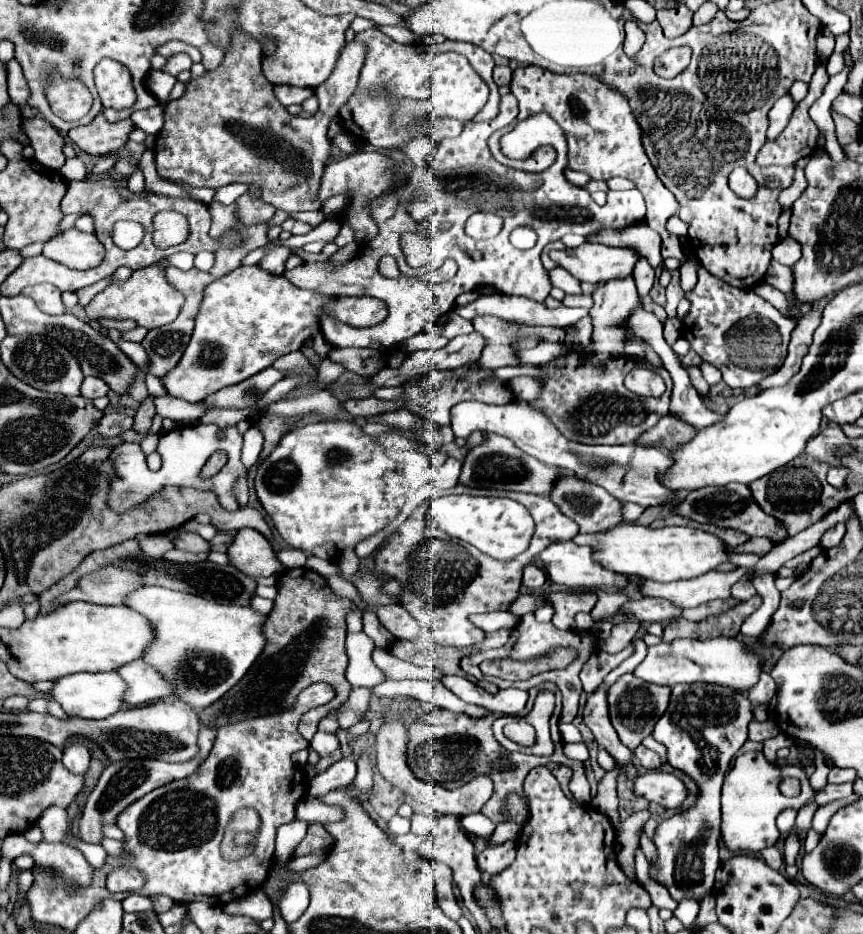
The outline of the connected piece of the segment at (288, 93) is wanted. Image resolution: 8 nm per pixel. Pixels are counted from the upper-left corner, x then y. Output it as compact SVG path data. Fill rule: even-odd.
M276 85L276 87L274 87L274 93L276 93L278 101L280 101L284 107L288 107L288 105L306 101L314 91L312 91L312 89L298 89L298 87L292 87L292 85Z

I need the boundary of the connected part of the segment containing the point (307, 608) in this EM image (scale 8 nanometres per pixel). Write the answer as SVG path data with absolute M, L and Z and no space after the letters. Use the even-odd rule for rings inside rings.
M286 569L284 575L278 577L278 595L274 599L274 609L266 617L262 633L266 635L266 647L262 655L254 661L254 667L238 681L238 687L228 691L224 699L212 703L210 707L200 711L200 721L210 727L222 727L228 723L236 723L240 719L250 719L258 715L268 715L274 711L282 711L290 707L294 697L312 683L326 681L336 689L336 697L324 707L310 709L300 719L300 735L310 741L318 729L322 717L330 711L338 709L350 693L350 683L344 677L348 667L346 655L346 617L356 611L358 605L346 597L336 595L328 581L306 569Z

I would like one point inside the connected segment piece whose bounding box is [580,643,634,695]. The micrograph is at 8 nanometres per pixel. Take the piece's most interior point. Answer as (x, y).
(600, 663)

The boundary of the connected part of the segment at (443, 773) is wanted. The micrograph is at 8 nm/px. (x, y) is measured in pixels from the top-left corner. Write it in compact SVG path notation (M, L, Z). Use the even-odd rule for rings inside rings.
M560 705L554 711L554 717L550 721L552 725L552 741L556 745L552 757L536 757L536 755L524 755L524 753L512 753L506 751L492 735L492 721L494 715L488 715L486 719L470 719L466 715L456 715L456 713L448 713L448 711L436 711L436 715L428 715L426 719L420 719L416 723L412 723L408 727L408 765L412 767L414 775L418 779L424 779L432 785L440 785L446 789L458 789L462 785L466 785L470 779L474 779L480 773L486 773L492 777L494 781L494 795L486 801L486 805L482 807L482 813L492 821L492 823L504 823L508 821L508 815L504 815L504 803L506 797L516 793L524 799L524 803L528 805L528 797L524 795L524 777L528 775L528 771L532 767L540 767L546 765L550 761L554 763L564 763L568 767L572 767L573 777L569 783L569 789L573 794L573 798L581 805L587 805L591 802L590 785L585 776L584 763L568 759L564 755L564 743L560 739L558 733L558 713L560 713Z

